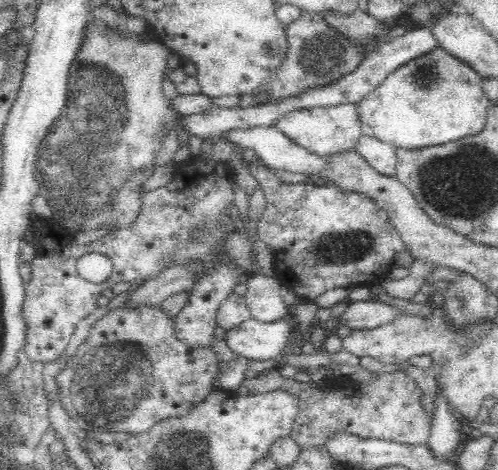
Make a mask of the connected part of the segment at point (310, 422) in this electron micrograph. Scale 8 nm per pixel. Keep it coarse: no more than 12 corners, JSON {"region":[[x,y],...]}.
{"region":[[279,367],[242,381],[248,396],[298,399],[290,437],[325,447],[340,432],[426,444],[431,418],[402,370],[372,382],[302,383]]}

